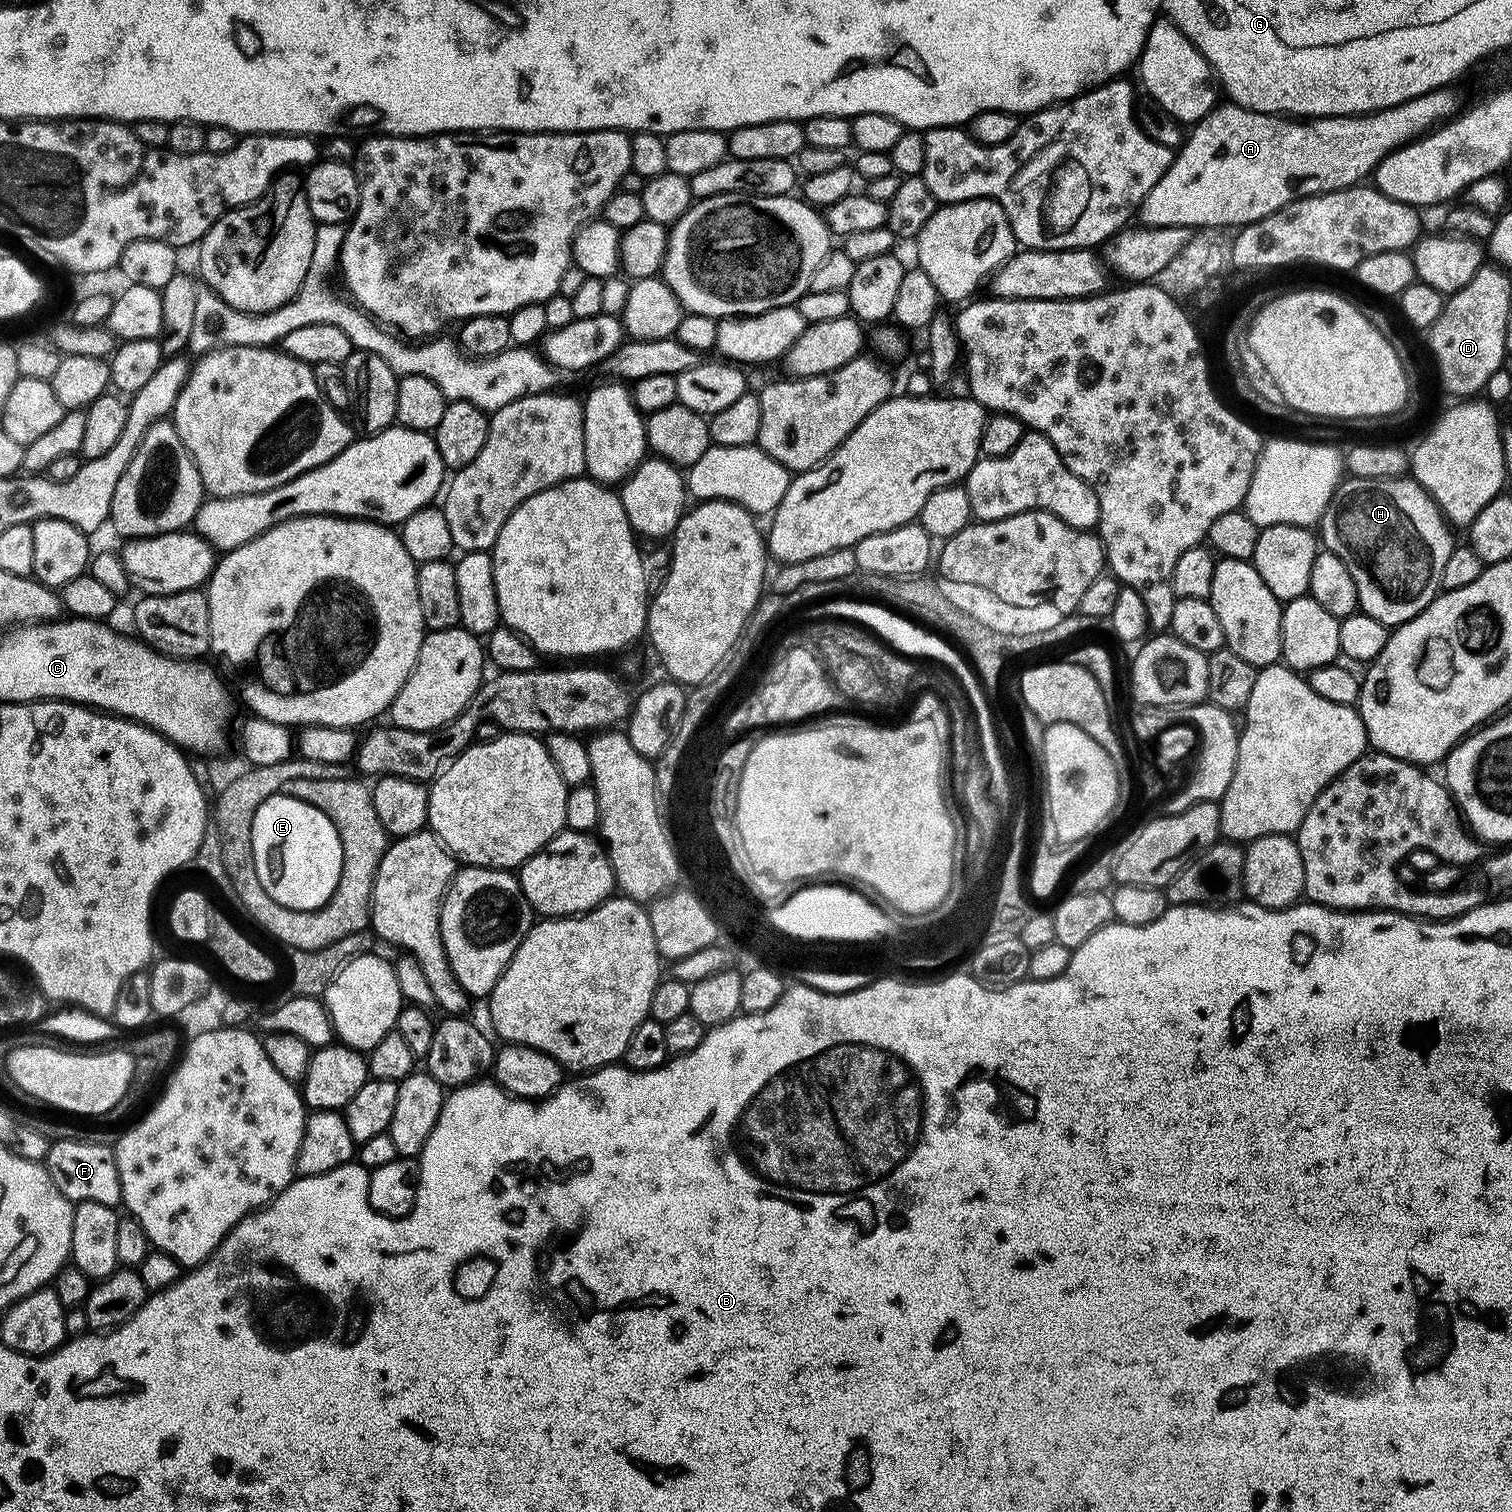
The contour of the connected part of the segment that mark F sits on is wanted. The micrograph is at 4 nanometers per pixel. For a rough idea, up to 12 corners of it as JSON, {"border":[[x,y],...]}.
{"border":[[56,1140],[46,1161],[73,1206],[124,1202],[115,1151]]}

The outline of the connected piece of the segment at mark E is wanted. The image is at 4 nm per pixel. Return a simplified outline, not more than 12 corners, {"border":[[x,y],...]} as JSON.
{"border":[[279,794],[254,820],[262,886],[295,912],[340,885],[342,838],[319,806]]}

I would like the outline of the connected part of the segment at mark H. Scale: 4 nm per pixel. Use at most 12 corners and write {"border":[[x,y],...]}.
{"border":[[1348,478],[1322,544],[1368,563],[1389,630],[1441,595],[1458,547],[1415,478]]}

